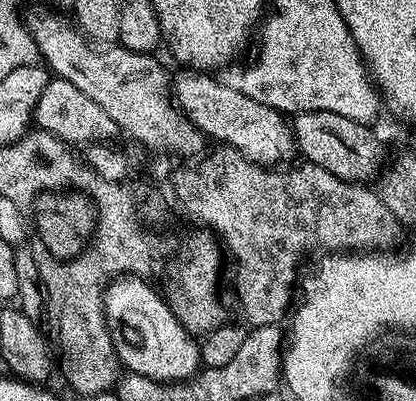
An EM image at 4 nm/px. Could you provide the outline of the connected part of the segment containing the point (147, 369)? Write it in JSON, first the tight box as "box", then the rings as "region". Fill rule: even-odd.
{"box":[102,275,202,383],"region":[[[124,275],[110,280],[102,295],[118,362],[131,375],[152,377],[152,381],[161,383],[184,383],[202,367],[199,340],[176,318],[169,302],[146,283],[149,282],[137,275]]]}

